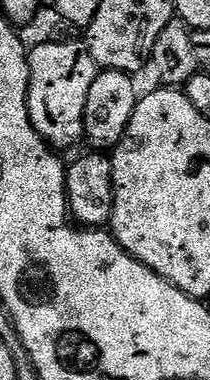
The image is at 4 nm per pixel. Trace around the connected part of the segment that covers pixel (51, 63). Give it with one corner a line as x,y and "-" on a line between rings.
85,40
46,41
29,50
30,95
28,105
30,118
38,133
52,147
64,150
69,145
77,145
86,132
86,108
88,93
98,77
100,66
90,54

